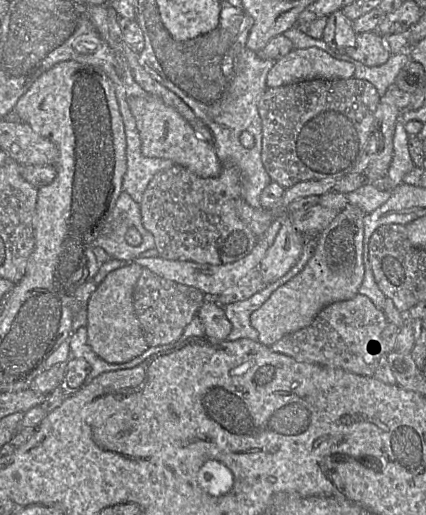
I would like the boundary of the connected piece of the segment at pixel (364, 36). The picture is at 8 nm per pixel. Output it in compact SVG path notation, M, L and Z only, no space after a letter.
M377 31L357 34L355 45L345 48L345 53L368 67L383 65L391 56L383 36Z

